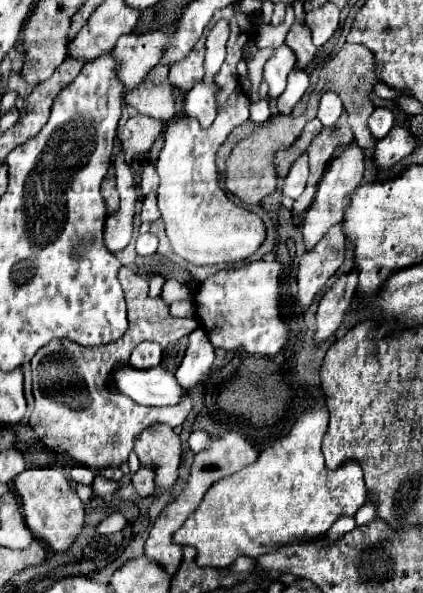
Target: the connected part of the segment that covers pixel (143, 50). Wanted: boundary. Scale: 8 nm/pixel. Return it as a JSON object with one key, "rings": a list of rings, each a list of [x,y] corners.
{"rings":[[[174,26],[142,36],[128,34],[118,40],[110,56],[116,60],[116,74],[124,86],[124,94],[140,86],[148,70],[158,62],[160,48],[164,48],[164,40],[168,40],[168,32],[172,32],[172,28]]]}

